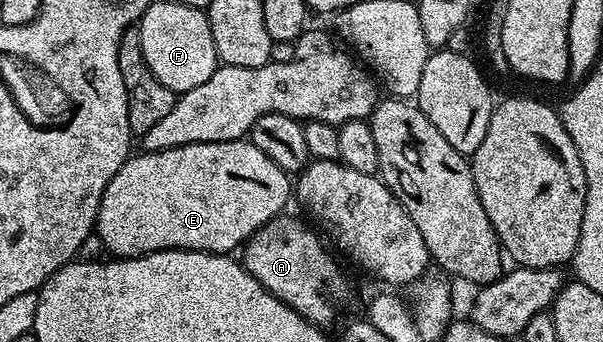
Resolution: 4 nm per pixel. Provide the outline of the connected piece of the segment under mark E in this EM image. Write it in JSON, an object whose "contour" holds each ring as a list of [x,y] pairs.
{"contour":[[[248,140],[193,142],[176,148],[138,152],[127,158],[116,176],[108,180],[108,188],[104,188],[94,229],[96,238],[110,253],[107,255],[118,260],[139,258],[161,250],[230,254],[249,242],[263,222],[279,217],[285,211],[282,209],[289,198],[292,198],[291,175],[281,170],[273,160],[268,160],[256,144]]]}

